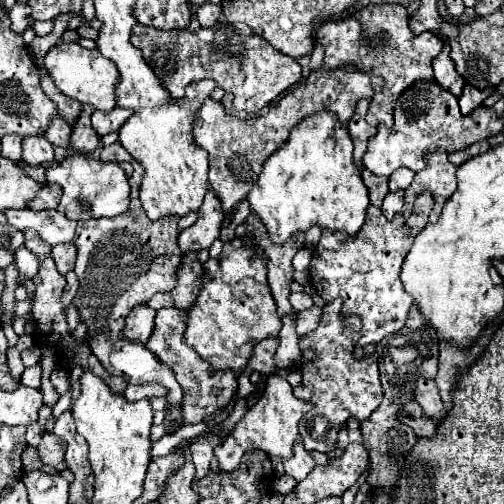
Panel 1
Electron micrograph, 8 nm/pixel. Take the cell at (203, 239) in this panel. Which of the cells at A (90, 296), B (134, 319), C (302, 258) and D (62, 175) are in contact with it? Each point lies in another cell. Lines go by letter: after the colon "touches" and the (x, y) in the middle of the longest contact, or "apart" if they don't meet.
A: touches (177, 244)
B: apart
C: apart
D: apart

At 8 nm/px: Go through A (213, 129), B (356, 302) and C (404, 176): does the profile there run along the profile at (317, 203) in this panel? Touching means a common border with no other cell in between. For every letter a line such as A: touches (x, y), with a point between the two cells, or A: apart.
A: touches (297, 124)
B: touches (347, 232)
C: apart

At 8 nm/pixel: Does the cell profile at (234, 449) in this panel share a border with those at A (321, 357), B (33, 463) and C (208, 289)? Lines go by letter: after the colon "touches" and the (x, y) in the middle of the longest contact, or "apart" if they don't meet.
A: touches (304, 413)
B: apart
C: apart

